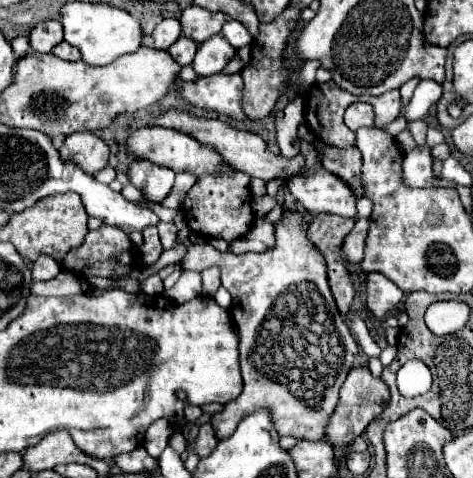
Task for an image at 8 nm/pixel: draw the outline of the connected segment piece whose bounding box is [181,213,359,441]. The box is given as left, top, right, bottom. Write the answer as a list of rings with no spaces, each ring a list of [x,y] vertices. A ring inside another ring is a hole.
[[[289,213],[277,221],[277,243],[265,253],[229,253],[219,251],[209,243],[191,245],[181,261],[183,269],[203,271],[207,267],[221,269],[221,285],[231,293],[233,305],[229,307],[235,327],[239,331],[239,361],[243,373],[243,391],[237,399],[229,401],[221,413],[215,413],[211,423],[217,439],[233,435],[239,421],[257,411],[271,409],[275,427],[281,435],[293,435],[307,441],[327,441],[325,427],[339,403],[339,387],[343,385],[349,369],[355,363],[359,345],[345,323],[345,317],[335,307],[331,287],[327,283],[325,259],[317,253],[313,243],[307,239],[303,221],[297,213]]]

